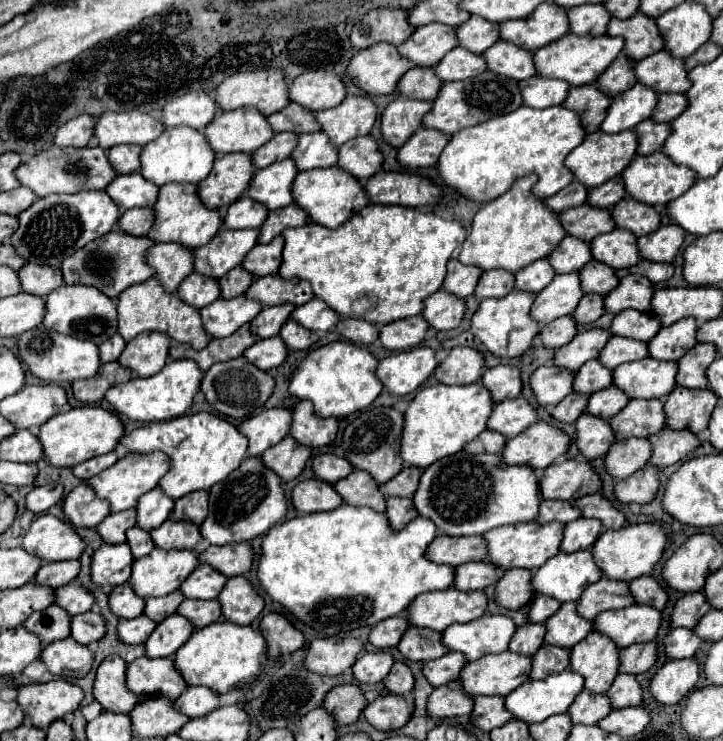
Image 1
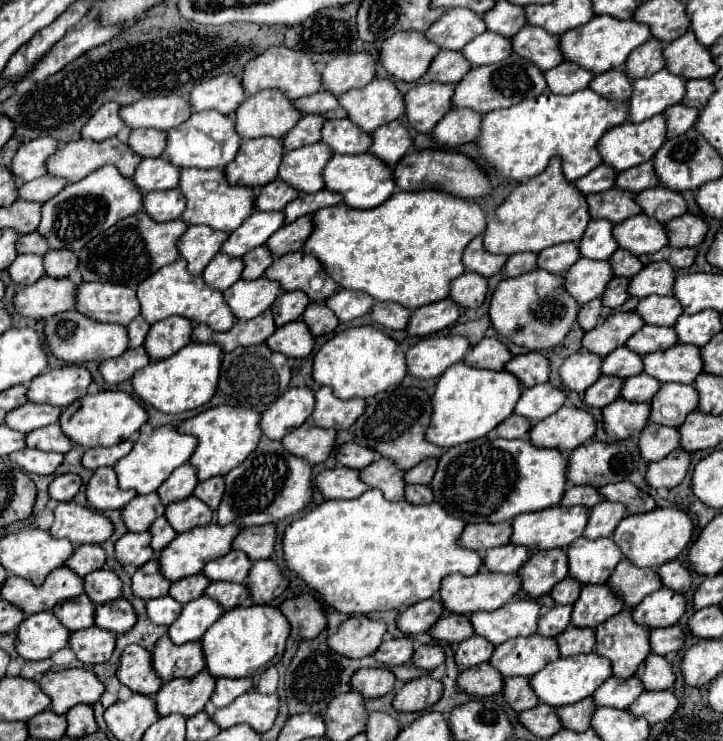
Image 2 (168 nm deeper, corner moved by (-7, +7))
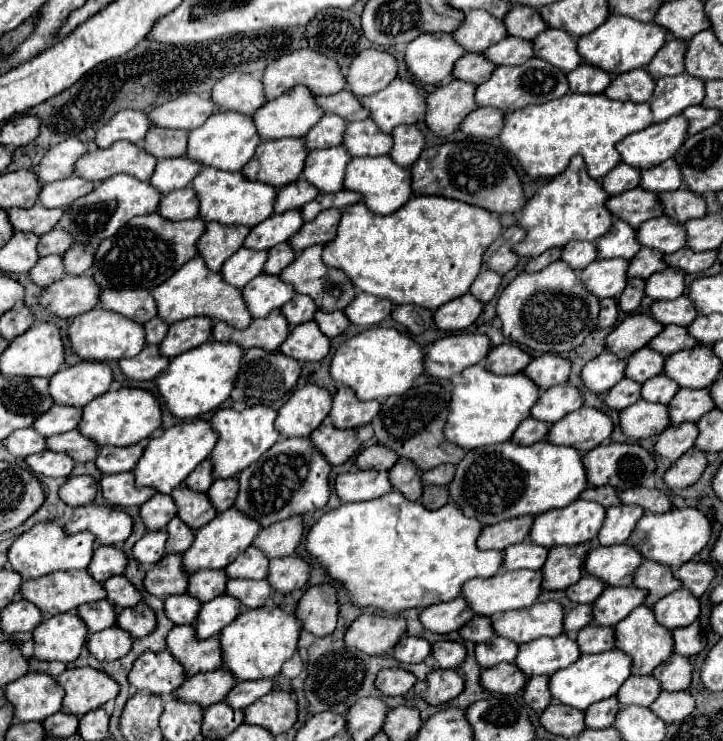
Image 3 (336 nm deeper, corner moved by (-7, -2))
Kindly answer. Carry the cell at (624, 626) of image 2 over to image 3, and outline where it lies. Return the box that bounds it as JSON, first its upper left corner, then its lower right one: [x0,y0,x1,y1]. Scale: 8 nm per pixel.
[614,605,672,675]

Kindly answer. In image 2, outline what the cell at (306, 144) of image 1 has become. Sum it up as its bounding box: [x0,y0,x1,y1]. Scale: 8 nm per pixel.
[322,118,372,154]

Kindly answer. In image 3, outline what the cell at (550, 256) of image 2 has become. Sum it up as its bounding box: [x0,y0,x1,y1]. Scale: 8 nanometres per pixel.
[560,241,596,271]

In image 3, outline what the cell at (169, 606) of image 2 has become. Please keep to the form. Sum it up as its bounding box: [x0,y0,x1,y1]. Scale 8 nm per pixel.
[164,593,200,625]

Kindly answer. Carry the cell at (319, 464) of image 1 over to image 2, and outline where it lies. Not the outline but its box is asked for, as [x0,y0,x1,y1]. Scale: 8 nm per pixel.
[336,442,376,470]

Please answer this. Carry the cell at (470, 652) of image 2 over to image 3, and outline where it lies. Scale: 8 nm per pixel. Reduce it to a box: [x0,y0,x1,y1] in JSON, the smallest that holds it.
[474,637,518,669]

